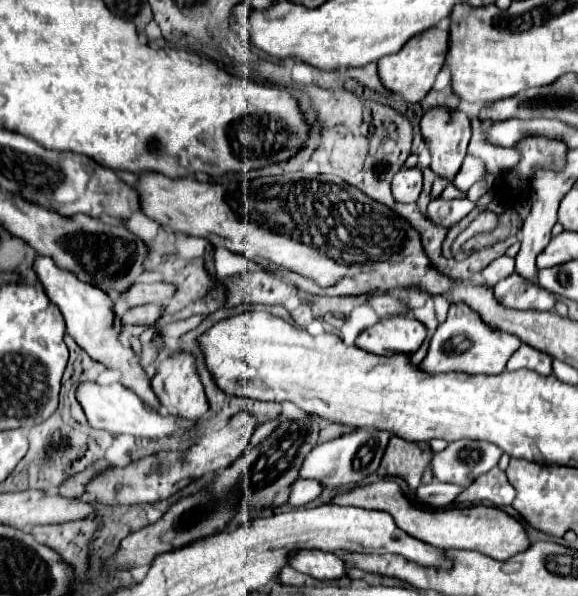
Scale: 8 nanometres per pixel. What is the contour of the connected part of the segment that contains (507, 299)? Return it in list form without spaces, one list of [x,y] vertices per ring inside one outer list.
[[[518,274],[500,280],[494,286],[494,294],[504,306],[516,310],[552,310],[556,304],[552,292],[546,292],[536,282],[528,282]]]

